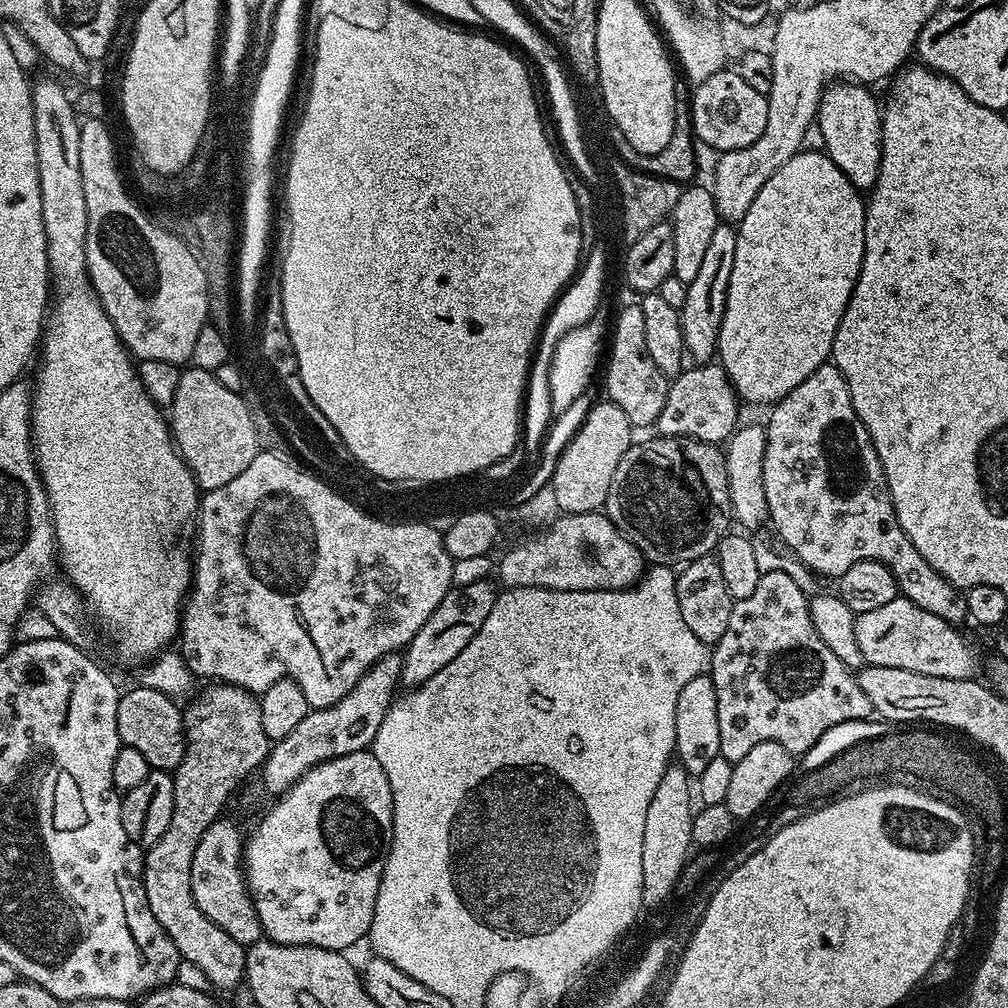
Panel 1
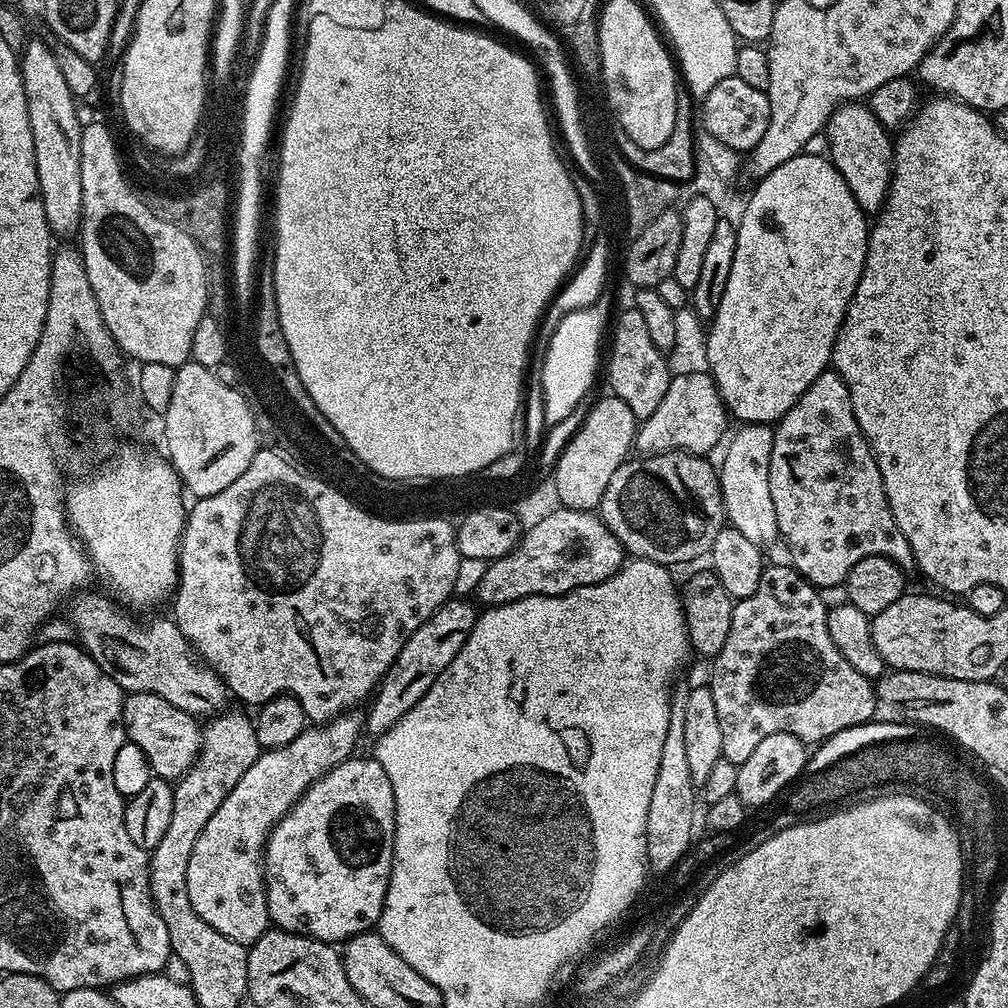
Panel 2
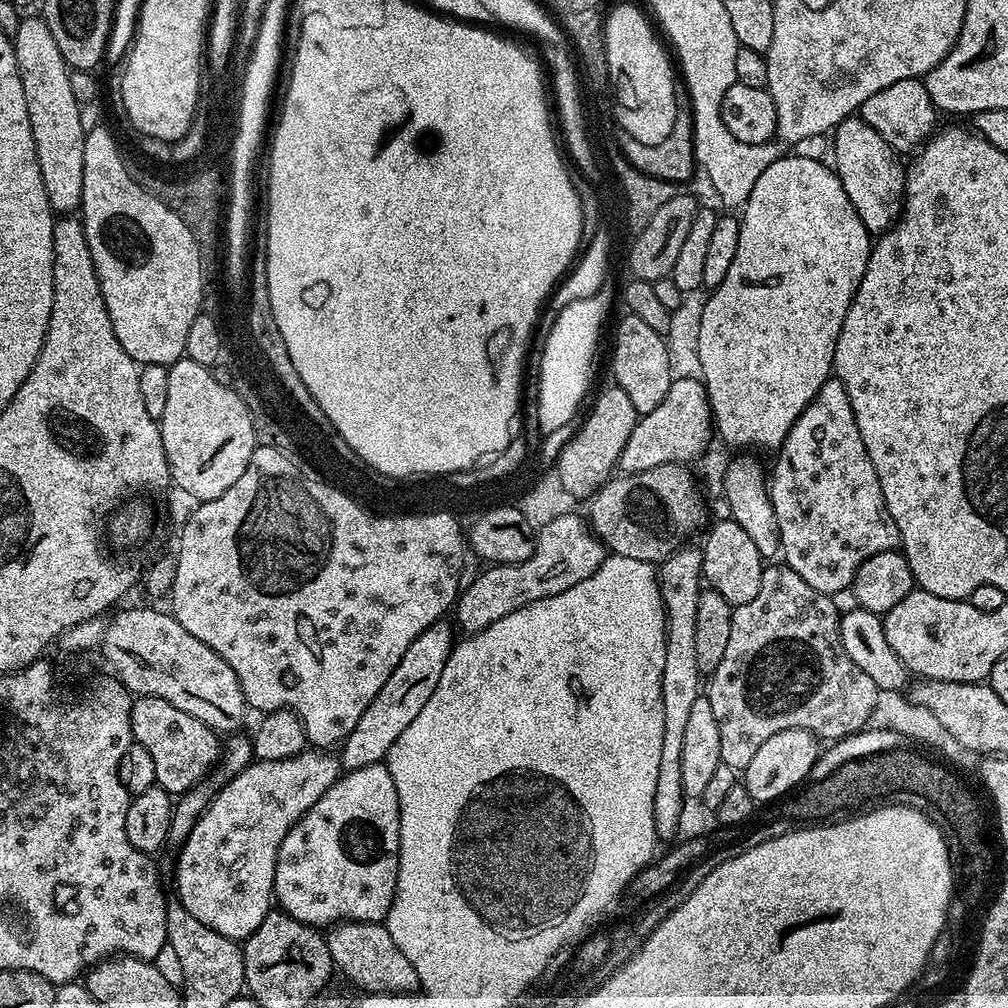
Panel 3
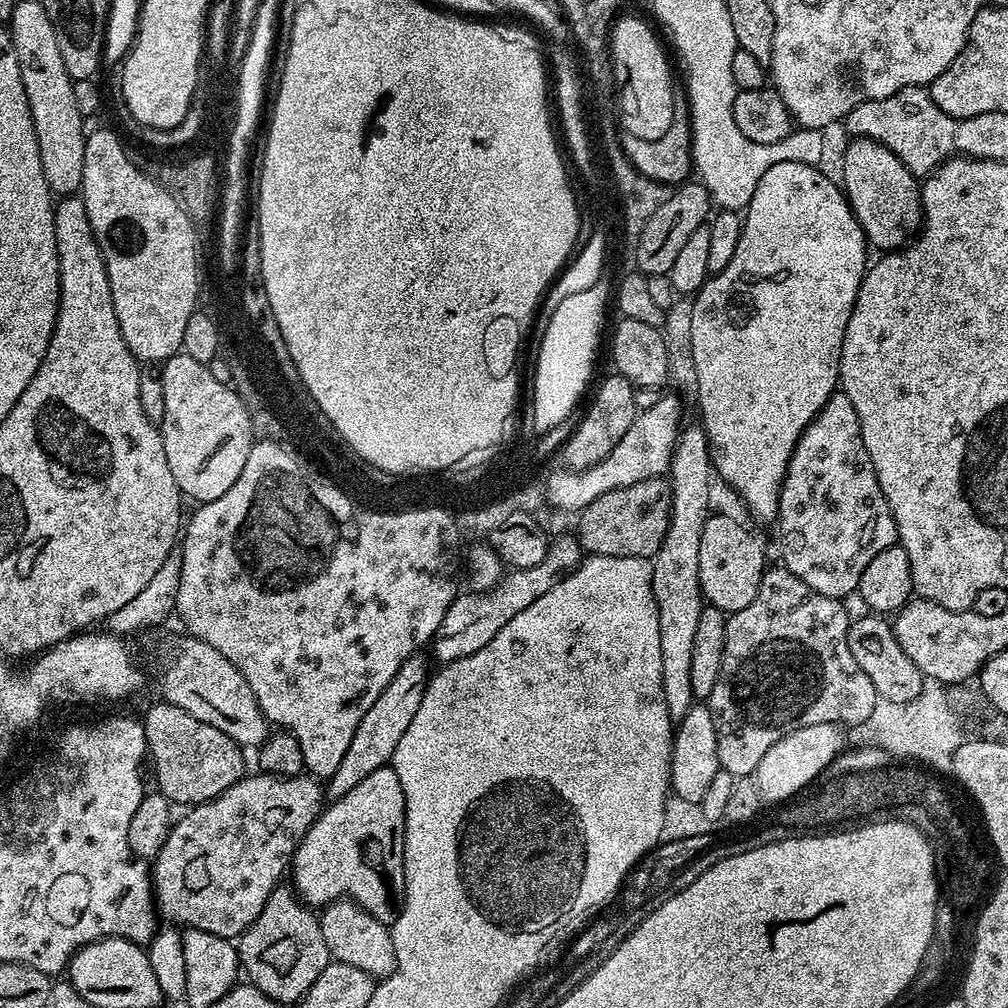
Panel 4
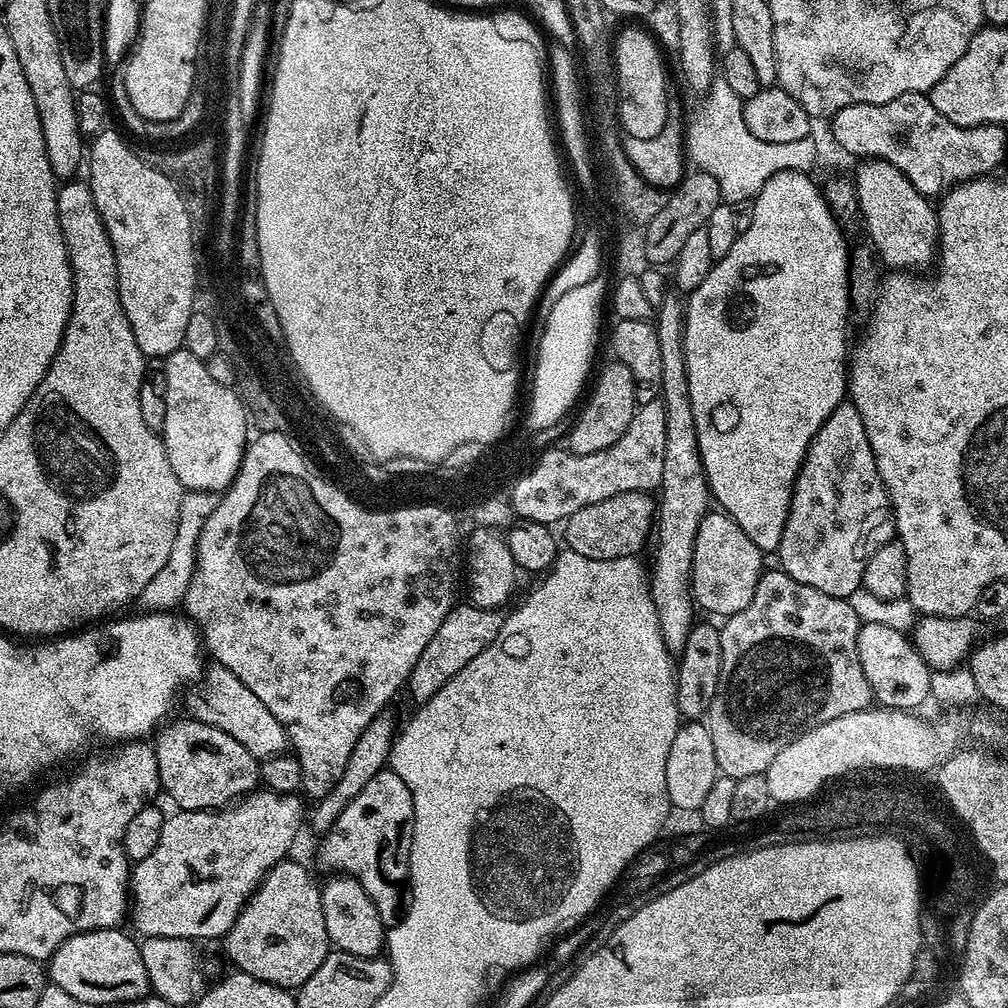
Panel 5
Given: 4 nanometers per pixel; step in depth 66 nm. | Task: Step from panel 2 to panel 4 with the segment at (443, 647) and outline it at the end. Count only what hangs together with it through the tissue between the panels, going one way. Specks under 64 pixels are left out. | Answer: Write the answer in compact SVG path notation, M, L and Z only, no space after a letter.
M417 654L406 658L406 662L400 664L398 674L394 674L390 686L386 686L382 694L378 694L378 702L374 702L374 706L366 710L362 722L358 722L358 730L354 730L354 738L350 738L350 750L346 750L342 762L338 762L338 770L325 785L327 801L342 798L343 794L354 790L354 786L358 786L362 778L374 774L374 770L391 765L398 741L402 738L402 734L406 734L410 722L414 722L414 714L418 714L418 706L422 706L422 698L430 679L428 664L422 657L423 655Z

